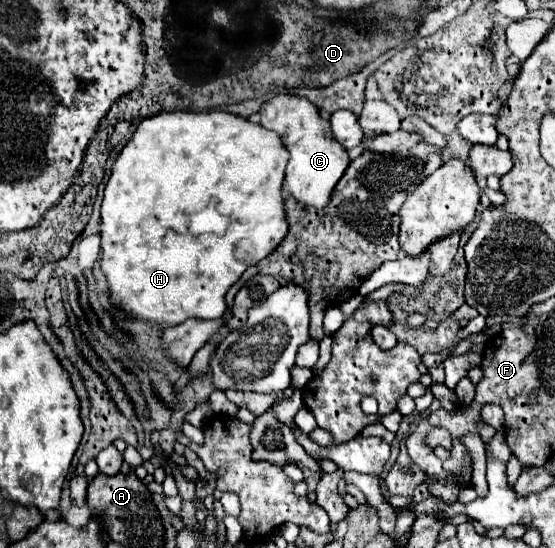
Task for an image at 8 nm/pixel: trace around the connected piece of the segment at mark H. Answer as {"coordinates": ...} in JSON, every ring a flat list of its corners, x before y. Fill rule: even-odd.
{"coordinates":[[160,112,156,116,144,118,138,126,138,130,134,132,134,136,130,138,130,142,122,148,120,156,116,158,114,166,112,166,112,176,104,188,104,200,102,200,102,272,108,280,110,286,110,298,112,304,118,306,120,310,124,310,126,314,132,314,140,320,150,320,162,326,178,326,180,322,188,320,188,318,202,318,202,320,214,320,220,318,226,310,226,302,224,296,228,292,228,288,242,276,242,272,252,266,258,264,262,258,266,258,282,240,284,234,288,234,288,222,286,222,286,214,284,214,284,198,282,198,282,182,284,182,284,168,288,162,288,150,286,146,280,142,280,138,276,138,276,134,272,134,270,130,266,130,260,124,254,124,242,116,230,114,230,112],[214,200,216,202,216,210,224,216,228,216,232,220,228,232,224,236,214,236,214,234,192,234,188,230,190,226,190,216,198,210,202,210,206,204]]}

